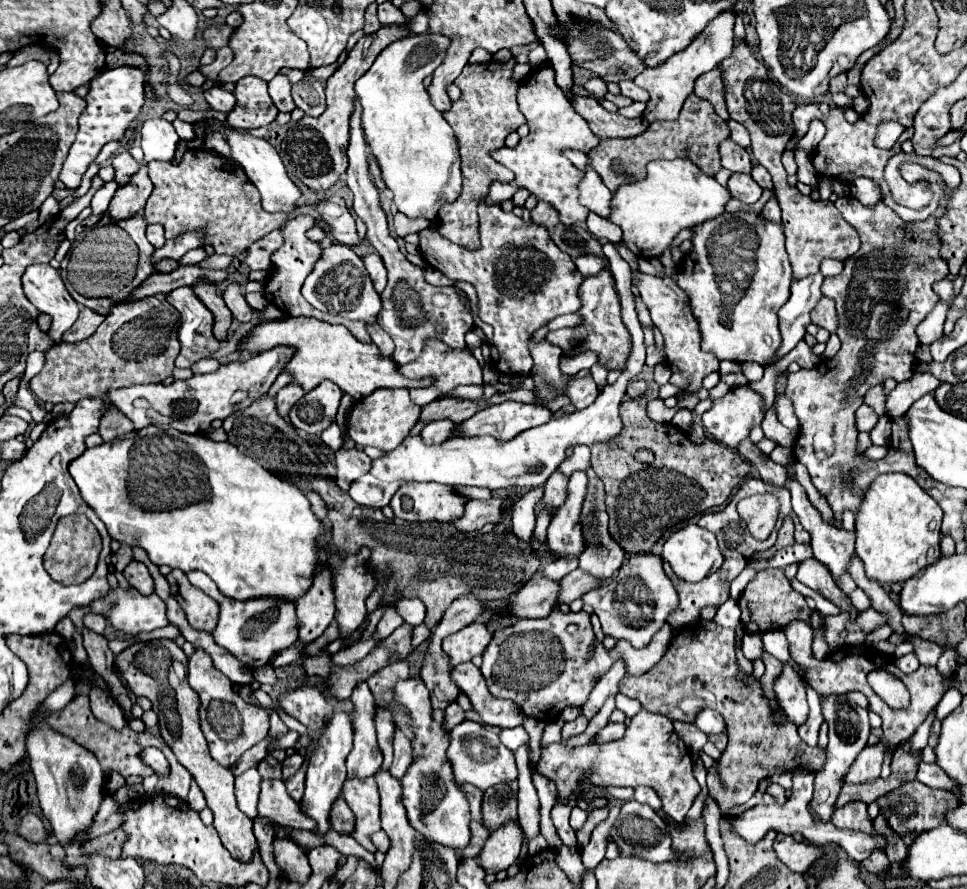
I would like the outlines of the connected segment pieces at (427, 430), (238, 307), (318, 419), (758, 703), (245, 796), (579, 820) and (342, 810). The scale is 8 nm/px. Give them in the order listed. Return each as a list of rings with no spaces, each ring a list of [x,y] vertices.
[[[436,420],[436,422],[430,422],[422,428],[420,438],[426,444],[442,444],[444,440],[448,440],[452,428],[454,428],[454,422],[450,422],[450,420]]]
[[[228,282],[226,290],[222,292],[222,298],[226,306],[230,308],[230,312],[234,314],[234,318],[238,318],[240,322],[248,322],[252,318],[252,310],[244,298],[240,282]]]
[[[324,380],[300,398],[290,412],[290,422],[306,434],[320,434],[334,422],[340,400],[342,390],[334,382]]]
[[[696,620],[678,630],[678,636],[670,642],[664,658],[642,676],[624,676],[620,682],[620,692],[630,698],[638,698],[646,710],[664,714],[670,720],[694,722],[698,708],[680,708],[680,702],[688,702],[688,698],[698,700],[696,704],[702,702],[702,708],[718,710],[724,716],[730,740],[720,760],[716,760],[714,768],[708,770],[708,790],[722,814],[748,802],[758,790],[758,782],[762,778],[798,772],[804,768],[818,772],[826,764],[826,750],[804,744],[804,740],[798,736],[798,726],[782,712],[782,708],[770,706],[760,680],[754,678],[754,674],[746,676],[746,672],[740,670],[734,654],[732,630],[714,622]]]
[[[256,768],[252,770],[246,770],[244,774],[236,776],[236,800],[238,800],[238,806],[240,810],[254,818],[256,816],[256,804],[258,804],[258,794],[260,794],[260,780],[262,776],[258,774]]]
[[[574,806],[571,811],[570,824],[574,830],[578,830],[585,823],[588,812]]]
[[[340,798],[334,806],[332,806],[332,828],[338,834],[350,834],[354,830],[354,816],[352,810],[348,808],[348,804],[344,802],[344,798]]]

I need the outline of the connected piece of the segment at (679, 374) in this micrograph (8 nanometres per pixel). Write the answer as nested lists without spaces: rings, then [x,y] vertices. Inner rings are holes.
[[[632,274],[632,284],[638,286],[642,302],[648,306],[654,326],[664,336],[664,348],[668,354],[668,362],[672,368],[672,384],[682,388],[684,392],[694,392],[700,388],[702,378],[710,372],[718,370],[718,360],[700,350],[700,326],[696,316],[692,314],[688,294],[676,284],[674,278],[660,278],[650,274]]]

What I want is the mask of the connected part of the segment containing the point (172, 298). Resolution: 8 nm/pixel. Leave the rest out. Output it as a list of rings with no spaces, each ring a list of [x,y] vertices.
[[[180,286],[166,294],[166,300],[178,308],[182,320],[178,330],[180,354],[176,358],[178,368],[190,368],[194,362],[212,356],[218,352],[218,340],[212,334],[214,316],[212,312],[196,298],[188,286]]]

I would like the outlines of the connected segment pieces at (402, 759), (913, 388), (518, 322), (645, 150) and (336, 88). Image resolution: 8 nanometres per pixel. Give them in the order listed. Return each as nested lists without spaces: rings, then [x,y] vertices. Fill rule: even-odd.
[[[396,728],[396,736],[394,736],[394,762],[390,766],[390,772],[396,778],[402,778],[410,764],[412,764],[412,742],[402,734],[400,728]]]
[[[916,372],[910,380],[906,382],[900,382],[896,386],[896,390],[892,390],[888,394],[888,400],[886,400],[886,414],[888,416],[902,416],[906,414],[906,410],[916,402],[920,400],[924,394],[928,392],[934,392],[942,382],[938,378],[934,378],[932,374],[920,374]]]
[[[480,202],[480,248],[468,254],[468,264],[464,264],[462,270],[440,268],[440,272],[452,280],[466,280],[476,286],[478,302],[480,302],[480,320],[494,328],[494,336],[490,340],[490,352],[494,364],[502,368],[504,374],[530,372],[532,368],[532,356],[528,350],[530,334],[536,328],[544,326],[548,320],[560,314],[576,312],[580,308],[580,298],[576,296],[576,288],[580,286],[584,276],[578,272],[574,260],[554,244],[546,226],[518,218],[514,212],[502,212],[500,206],[486,208],[486,204]]]
[[[690,94],[688,100],[682,106],[682,112],[676,120],[664,120],[664,122],[652,122],[648,130],[644,130],[638,136],[624,138],[624,140],[600,140],[600,144],[590,152],[594,160],[596,172],[602,176],[604,184],[616,192],[622,184],[638,182],[646,178],[646,166],[652,160],[674,160],[674,158],[686,158],[694,162],[702,172],[708,176],[714,176],[722,164],[720,164],[720,152],[718,152],[718,140],[728,136],[730,130],[726,122],[716,114],[714,106],[696,96]]]
[[[410,20],[406,24],[394,24],[394,26],[380,26],[378,32],[374,34],[364,34],[356,46],[352,48],[352,52],[348,54],[346,62],[326,80],[326,102],[328,108],[322,116],[312,118],[312,120],[304,120],[304,124],[308,124],[308,128],[316,128],[316,132],[320,132],[320,136],[324,136],[324,140],[328,140],[328,156],[332,156],[332,172],[328,172],[328,176],[316,176],[316,180],[312,180],[312,188],[314,190],[324,190],[330,188],[348,168],[348,136],[350,136],[350,116],[354,112],[354,104],[356,104],[356,90],[354,90],[354,82],[372,66],[372,60],[376,60],[378,52],[382,52],[382,48],[386,48],[386,44],[390,44],[392,40],[406,36],[410,32]]]

